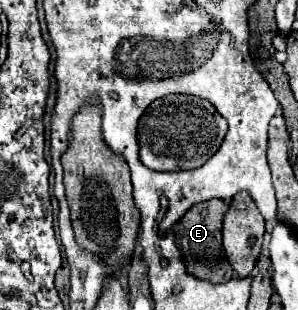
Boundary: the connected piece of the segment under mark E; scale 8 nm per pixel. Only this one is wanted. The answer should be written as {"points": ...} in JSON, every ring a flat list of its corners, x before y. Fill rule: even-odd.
{"points":[[208,200,192,206,180,222,174,224,174,234,176,234,176,246,182,252,182,260,186,264,186,272,200,278,208,280,214,284,228,282,234,274,232,266,226,260,224,248,222,248,222,218,228,210,228,204,224,200]]}

